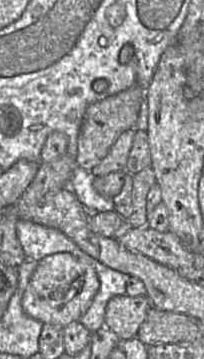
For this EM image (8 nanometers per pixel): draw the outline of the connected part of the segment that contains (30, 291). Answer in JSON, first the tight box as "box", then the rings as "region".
{"box":[22,252,99,328],"region":[[[68,252],[53,253],[38,261],[22,295],[22,309],[43,324],[57,324],[65,328],[69,323],[78,321],[88,309],[99,285],[98,275],[90,264]]]}

